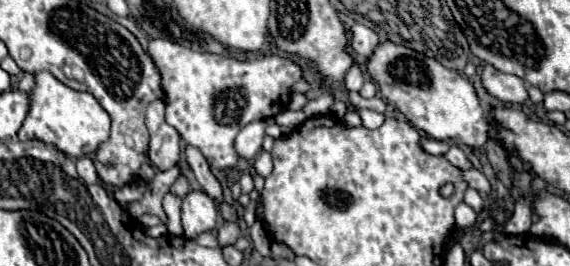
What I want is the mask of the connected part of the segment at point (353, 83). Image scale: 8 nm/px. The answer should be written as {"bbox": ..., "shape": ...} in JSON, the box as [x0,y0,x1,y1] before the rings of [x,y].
{"bbox":[345,64,364,92],"shape":[[[358,64],[353,66],[347,72],[345,77],[345,88],[350,92],[358,92],[364,84],[364,77]]]}

